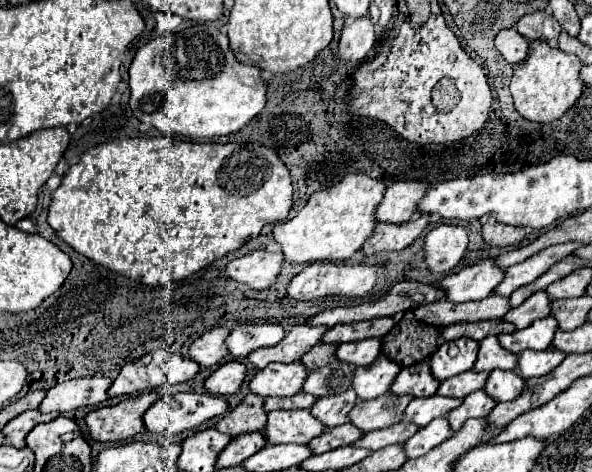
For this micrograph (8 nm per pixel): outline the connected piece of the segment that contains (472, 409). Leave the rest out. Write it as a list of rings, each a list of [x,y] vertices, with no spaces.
[[[476,390],[476,392],[472,392],[472,394],[468,394],[468,396],[464,398],[462,406],[458,406],[456,410],[452,410],[452,412],[448,414],[448,422],[450,422],[450,426],[452,426],[454,430],[458,430],[458,428],[462,428],[462,424],[464,424],[466,420],[470,420],[470,418],[488,416],[488,414],[494,410],[496,404],[498,404],[498,402],[496,402],[492,396],[488,396],[484,390]]]

